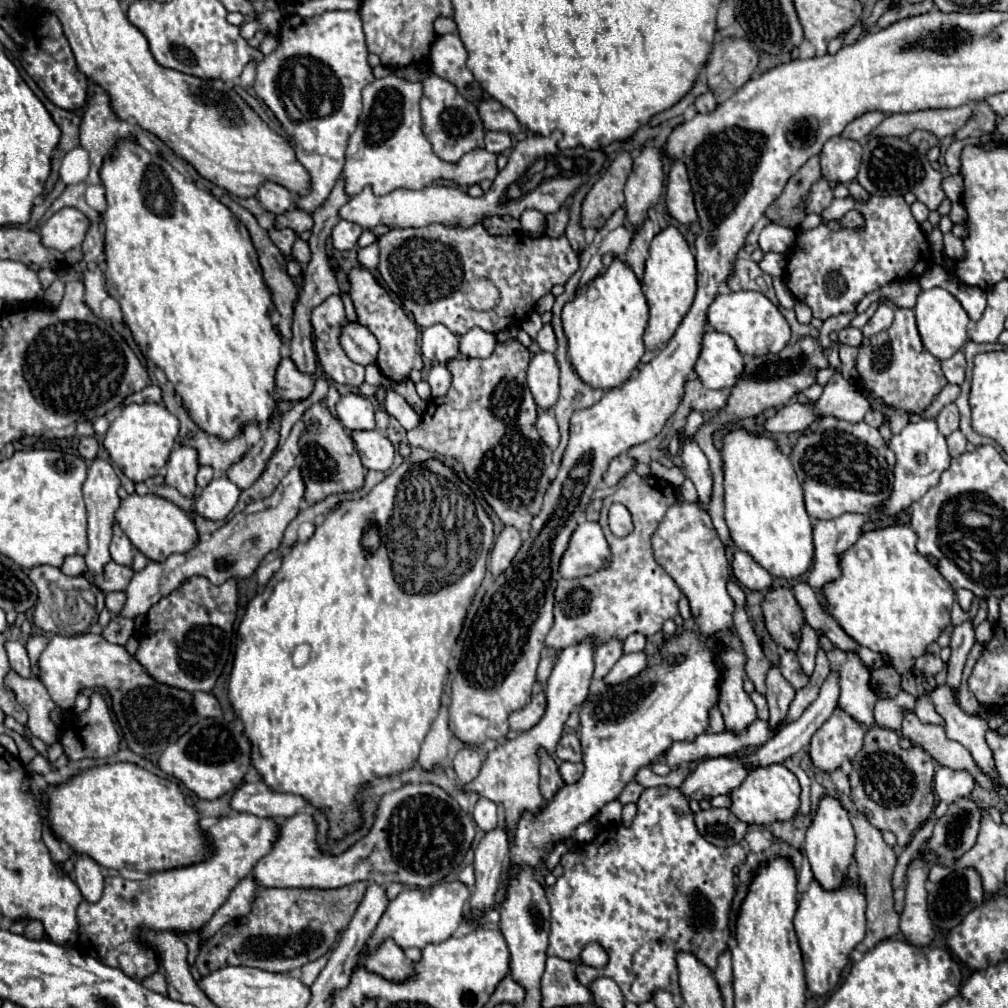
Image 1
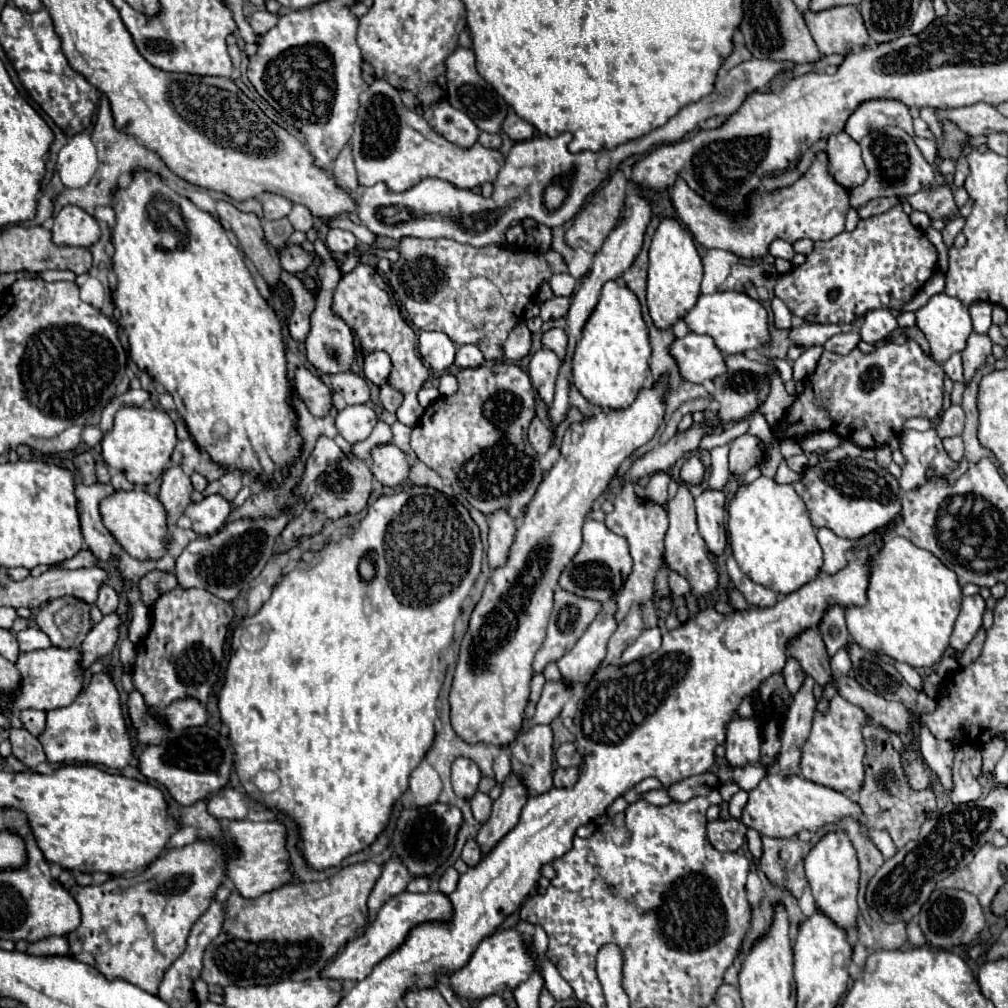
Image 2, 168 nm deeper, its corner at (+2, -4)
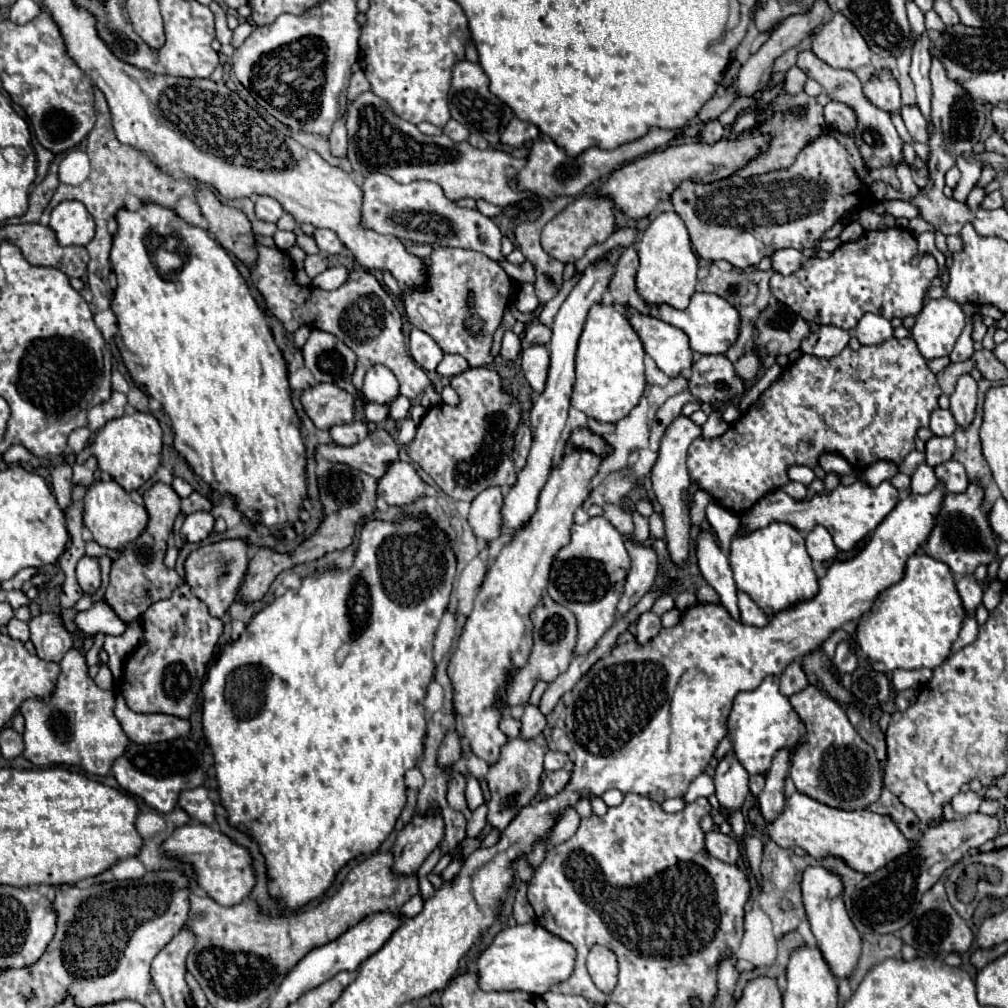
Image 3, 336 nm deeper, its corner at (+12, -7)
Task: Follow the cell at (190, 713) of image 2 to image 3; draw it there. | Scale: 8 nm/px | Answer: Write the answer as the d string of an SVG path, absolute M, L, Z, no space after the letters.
M116 695L116 717L120 719L124 733L130 741L136 743L162 743L174 741L178 737L186 737L190 733L190 721L174 717L174 715L142 715L134 713L122 695Z

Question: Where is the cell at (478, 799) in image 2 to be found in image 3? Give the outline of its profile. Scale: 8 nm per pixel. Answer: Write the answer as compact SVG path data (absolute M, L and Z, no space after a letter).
M468 775L466 777L468 785L466 785L466 799L468 799L468 807L470 811L474 811L476 807L480 807L484 803L484 795L482 795L482 789L480 789L480 783L474 775Z

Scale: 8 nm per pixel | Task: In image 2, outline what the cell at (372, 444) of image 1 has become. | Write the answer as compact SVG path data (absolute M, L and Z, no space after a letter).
M380 444L370 450L372 460L372 474L374 478L390 488L396 488L404 482L410 470L410 462L406 460L404 452L394 444Z

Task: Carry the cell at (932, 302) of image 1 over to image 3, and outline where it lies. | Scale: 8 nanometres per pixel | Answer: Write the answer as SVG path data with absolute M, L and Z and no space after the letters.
M928 299L916 323L912 327L912 337L924 359L936 359L950 355L954 343L958 341L966 325L966 315L962 307L950 299Z

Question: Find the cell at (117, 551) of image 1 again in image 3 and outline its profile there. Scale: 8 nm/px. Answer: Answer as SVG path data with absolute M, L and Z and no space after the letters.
M58 465L58 467L52 469L52 491L56 495L60 509L64 509L64 507L68 507L68 503L72 503L70 479L72 479L72 467L70 465Z

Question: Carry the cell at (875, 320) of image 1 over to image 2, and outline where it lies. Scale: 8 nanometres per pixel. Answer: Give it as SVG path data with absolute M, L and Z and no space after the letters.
M870 310L864 316L864 324L860 328L860 336L868 344L876 344L890 336L898 328L898 322L890 310Z

